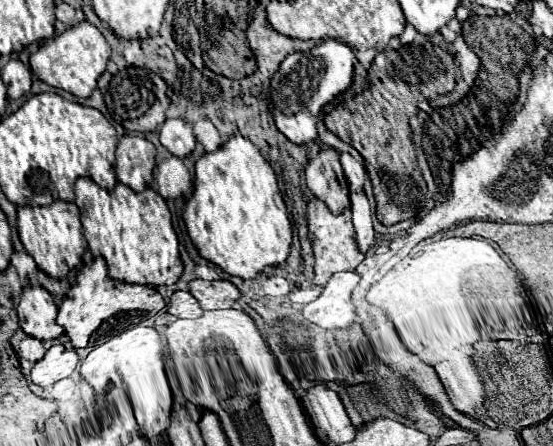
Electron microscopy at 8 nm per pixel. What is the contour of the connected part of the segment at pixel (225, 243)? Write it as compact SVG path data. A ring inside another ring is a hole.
M243 135L229 137L217 151L205 153L195 163L195 191L193 197L185 203L183 219L189 231L191 241L199 249L201 257L219 265L225 273L237 275L241 279L253 279L265 267L275 267L285 263L291 247L291 223L287 215L287 207L277 185L277 177L269 161L261 155L261 151Z

